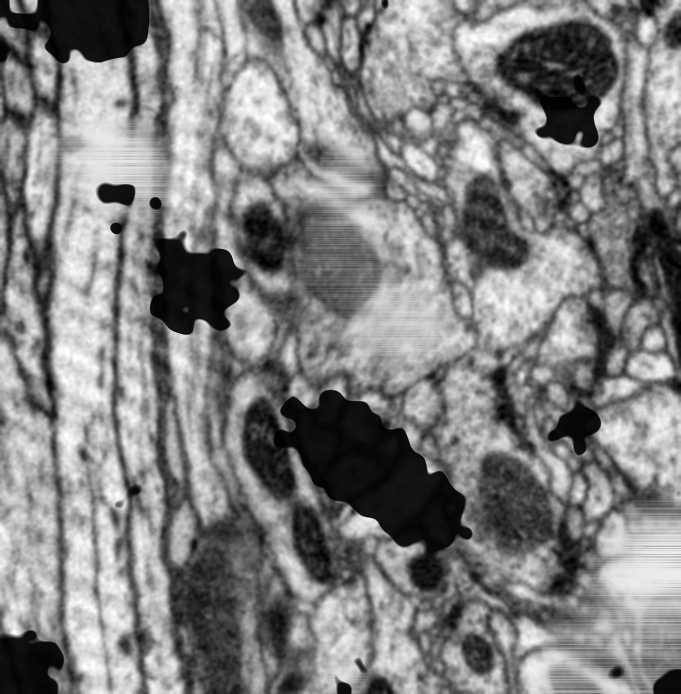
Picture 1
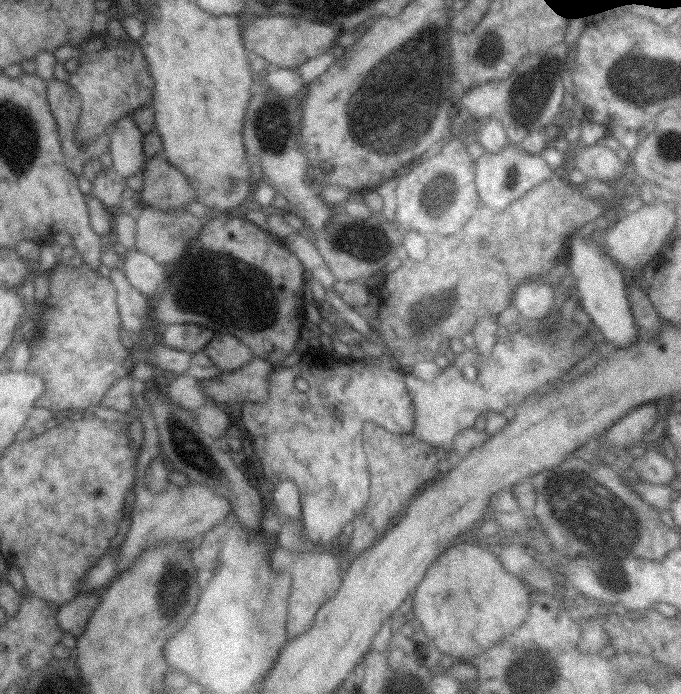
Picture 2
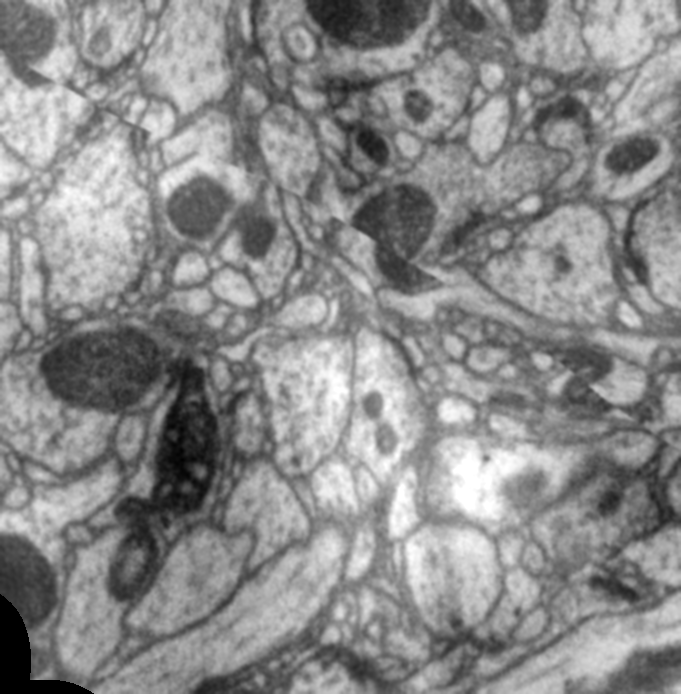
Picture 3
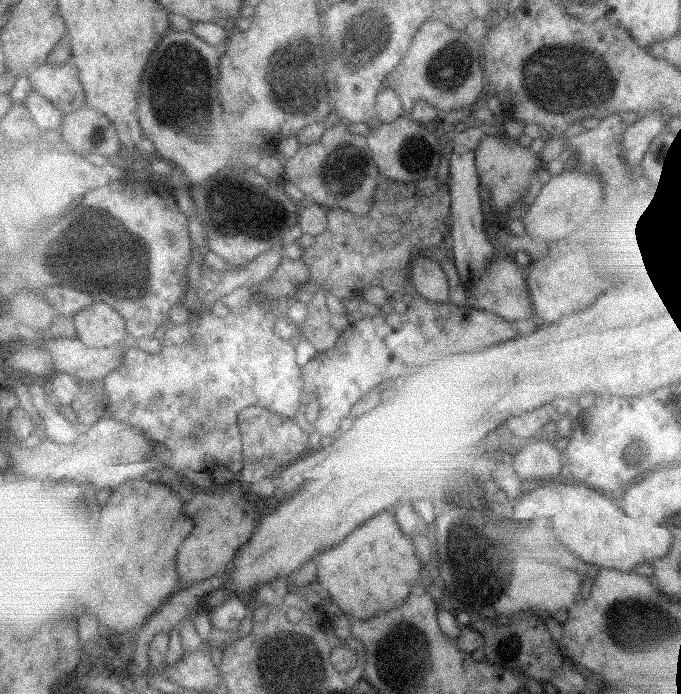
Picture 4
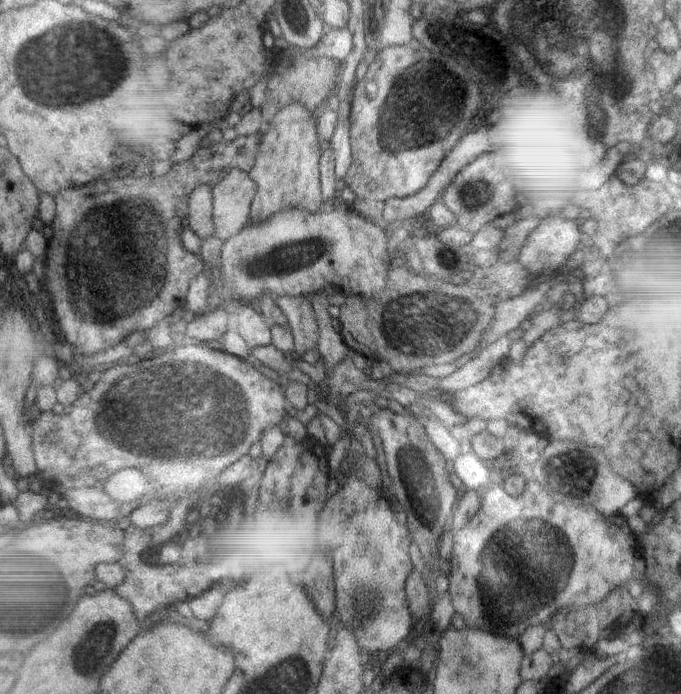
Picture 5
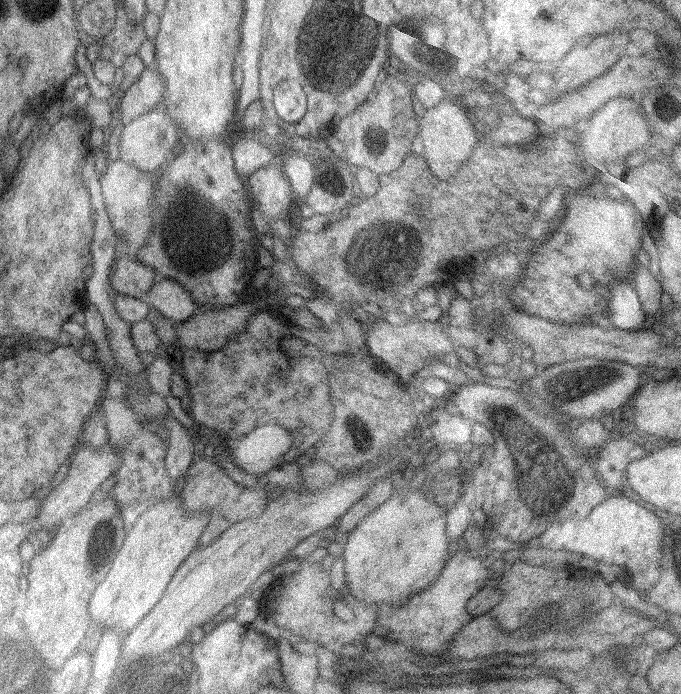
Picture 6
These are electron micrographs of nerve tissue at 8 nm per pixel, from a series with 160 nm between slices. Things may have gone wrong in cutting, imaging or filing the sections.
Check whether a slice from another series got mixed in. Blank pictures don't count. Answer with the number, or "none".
1

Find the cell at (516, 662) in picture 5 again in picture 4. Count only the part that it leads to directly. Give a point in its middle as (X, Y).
(374, 569)

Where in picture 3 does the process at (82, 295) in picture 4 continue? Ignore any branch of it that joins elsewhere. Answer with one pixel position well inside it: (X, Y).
(190, 268)

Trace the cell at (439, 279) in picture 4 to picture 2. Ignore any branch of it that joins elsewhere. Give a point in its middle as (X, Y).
(535, 301)

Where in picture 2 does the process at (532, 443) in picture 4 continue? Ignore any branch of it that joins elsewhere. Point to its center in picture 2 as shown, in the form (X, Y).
(656, 469)

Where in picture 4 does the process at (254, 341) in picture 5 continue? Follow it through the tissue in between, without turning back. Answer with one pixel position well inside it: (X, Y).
(99, 327)

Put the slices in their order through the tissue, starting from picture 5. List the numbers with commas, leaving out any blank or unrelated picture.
5, 3, 6, 2, 4

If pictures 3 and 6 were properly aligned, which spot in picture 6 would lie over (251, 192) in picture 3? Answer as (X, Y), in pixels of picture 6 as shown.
(206, 212)

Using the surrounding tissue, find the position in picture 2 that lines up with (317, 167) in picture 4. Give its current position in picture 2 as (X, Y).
(415, 191)

